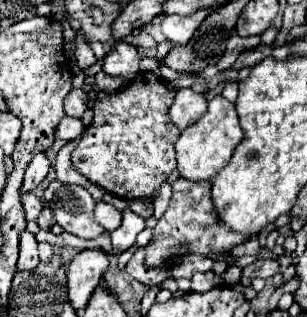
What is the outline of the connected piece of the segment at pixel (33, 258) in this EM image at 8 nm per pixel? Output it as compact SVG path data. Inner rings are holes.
M29 231L21 233L21 245L19 245L19 263L17 269L33 269L39 265L39 253L37 253L37 239Z

